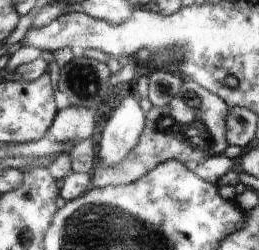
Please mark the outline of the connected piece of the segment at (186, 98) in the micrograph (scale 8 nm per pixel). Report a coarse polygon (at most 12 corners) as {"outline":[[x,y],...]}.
{"outline":[[185,80],[147,112],[122,163],[96,157],[91,187],[121,186],[166,161],[227,148],[227,103]]}

